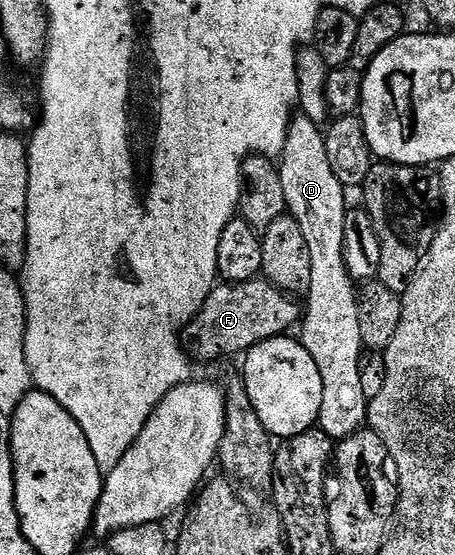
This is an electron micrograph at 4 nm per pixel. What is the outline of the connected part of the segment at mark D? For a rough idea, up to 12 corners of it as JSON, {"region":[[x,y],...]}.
{"region":[[292,119],[277,163],[309,246],[301,343],[321,370],[317,427],[367,424],[348,193],[324,129]]}

